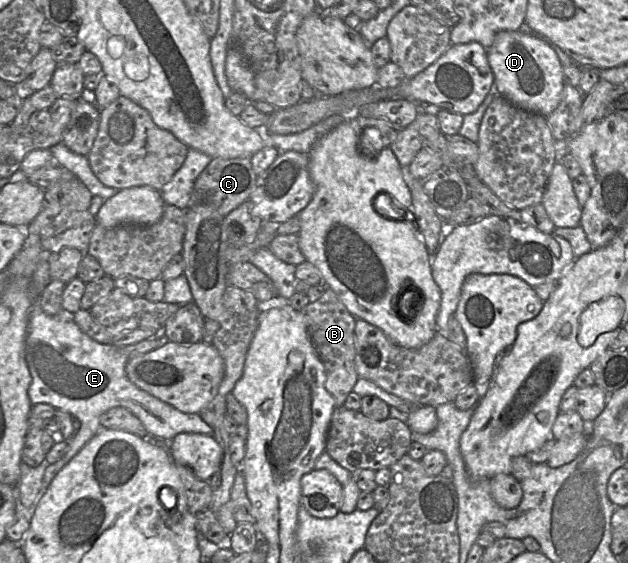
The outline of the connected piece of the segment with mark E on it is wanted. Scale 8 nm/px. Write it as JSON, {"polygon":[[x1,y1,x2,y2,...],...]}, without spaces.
{"polygon":[[34,304,28,320,25,360,32,377,28,389,32,405,50,404,81,422,80,430,67,441,70,448,66,454,46,467,37,501,62,468,101,430,101,415,114,407,122,406,130,410,142,422,148,434,156,439,171,441,180,433,213,435,213,428,198,413,181,412,133,384,125,371,129,357,121,352,120,347,102,344,89,337,74,322,72,315,60,312,51,316]]}

